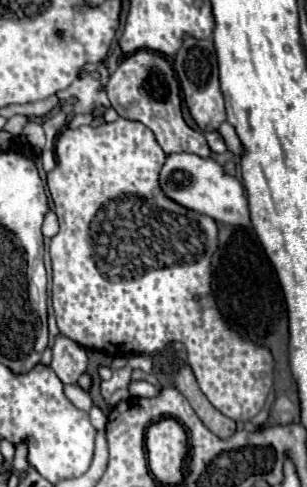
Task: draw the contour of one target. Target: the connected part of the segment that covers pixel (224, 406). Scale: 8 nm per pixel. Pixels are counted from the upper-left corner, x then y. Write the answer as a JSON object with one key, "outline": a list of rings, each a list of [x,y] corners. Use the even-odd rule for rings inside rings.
{"outline":[[[119,117],[115,123],[61,131],[57,139],[57,167],[47,173],[51,201],[59,217],[59,233],[49,245],[57,327],[61,335],[81,347],[105,351],[111,357],[129,353],[153,355],[169,341],[181,341],[197,383],[211,405],[233,421],[249,421],[263,409],[271,391],[273,357],[267,349],[243,341],[221,319],[209,295],[209,265],[217,251],[217,225],[211,217],[189,211],[161,193],[157,173],[163,163],[165,153],[153,133],[135,121]],[[195,293],[201,301],[195,301]]]}

